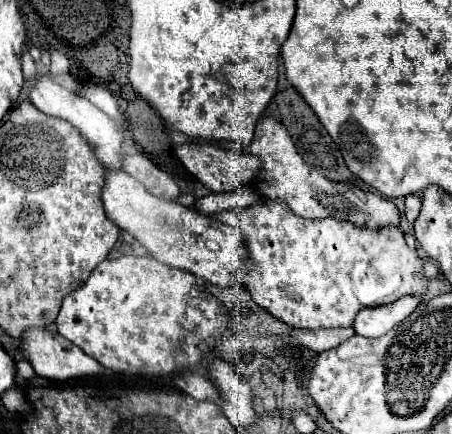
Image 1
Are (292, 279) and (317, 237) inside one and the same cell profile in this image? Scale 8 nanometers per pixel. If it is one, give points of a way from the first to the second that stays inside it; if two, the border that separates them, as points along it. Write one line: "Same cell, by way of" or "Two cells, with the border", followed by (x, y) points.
Same cell, by way of (298, 276), (299, 248)

